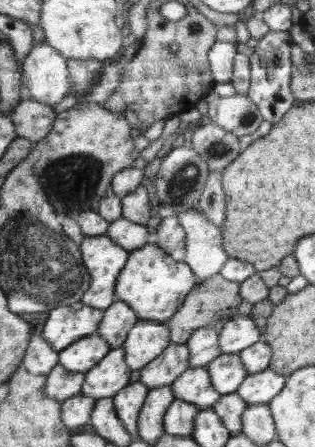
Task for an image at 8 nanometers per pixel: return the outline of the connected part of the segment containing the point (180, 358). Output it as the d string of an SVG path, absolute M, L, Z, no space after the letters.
M170 344L147 367L140 368L139 382L148 389L170 386L189 366L190 352L186 344Z

